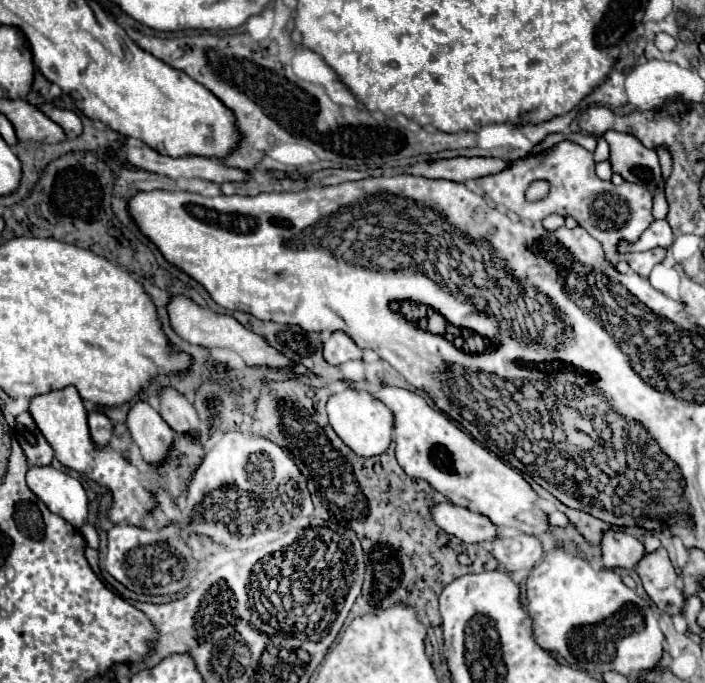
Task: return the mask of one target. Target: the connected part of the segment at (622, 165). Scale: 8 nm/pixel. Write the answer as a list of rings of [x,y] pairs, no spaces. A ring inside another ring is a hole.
[[[608,130],[604,134],[604,140],[610,146],[608,160],[612,164],[612,170],[626,182],[642,184],[648,190],[654,190],[654,186],[662,180],[658,154],[630,134]]]

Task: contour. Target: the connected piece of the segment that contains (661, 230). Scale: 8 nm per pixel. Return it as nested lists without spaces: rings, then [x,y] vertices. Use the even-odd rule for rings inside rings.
[[[654,220],[646,232],[642,234],[642,238],[638,242],[634,242],[634,250],[642,252],[642,250],[652,250],[652,248],[668,248],[674,242],[674,234],[672,228],[666,220]]]

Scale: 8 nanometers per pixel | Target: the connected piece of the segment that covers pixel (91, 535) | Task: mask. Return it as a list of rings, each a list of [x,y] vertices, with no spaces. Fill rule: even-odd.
[[[86,523],[81,529],[80,532],[83,536],[83,538],[86,541],[86,544],[88,547],[97,549],[100,543],[100,537],[99,534],[96,530],[96,528],[89,524]]]

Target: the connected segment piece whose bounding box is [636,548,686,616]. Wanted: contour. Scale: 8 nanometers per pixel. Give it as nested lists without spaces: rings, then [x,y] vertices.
[[[664,548],[656,550],[654,554],[646,554],[646,558],[638,562],[636,572],[642,578],[646,594],[662,612],[670,616],[684,612],[686,598],[678,586],[678,576]]]

